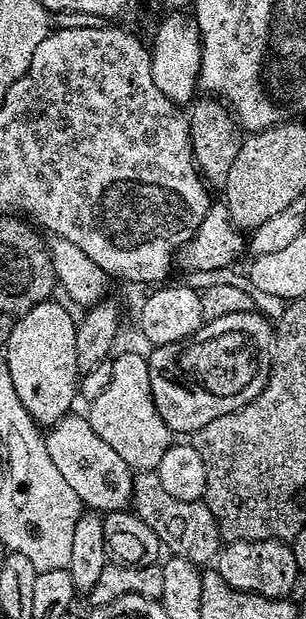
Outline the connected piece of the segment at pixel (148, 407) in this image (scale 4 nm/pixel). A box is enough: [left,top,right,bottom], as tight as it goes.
[89,354,173,472]

